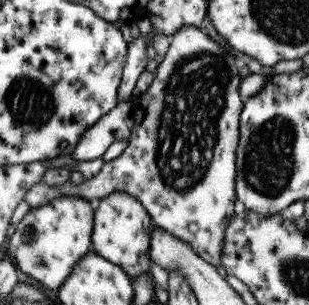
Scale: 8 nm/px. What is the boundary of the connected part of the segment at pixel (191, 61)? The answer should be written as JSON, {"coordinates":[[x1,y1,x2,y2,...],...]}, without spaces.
{"coordinates":[[183,26,169,37,167,52,163,55,162,61,157,65,152,65,151,69,155,72,154,78,147,89,138,95,134,100,134,125,131,127,130,134,127,136,127,145,116,158,104,161,101,169,89,179,84,179,81,183,72,184,70,181,63,182,61,185,54,186,64,194,77,194,89,202,95,203,112,193,126,193,133,196,144,207,148,216,152,220,153,226,165,230,168,234,179,238,185,242,202,260,210,263,213,267,220,264,219,257,222,250,224,229,230,220,231,214,238,207,235,198,235,152,239,135,239,118,242,110,243,100,238,94,238,83,241,81,238,69,234,65,234,57,224,49,224,47,213,43,206,38,196,26]]}

